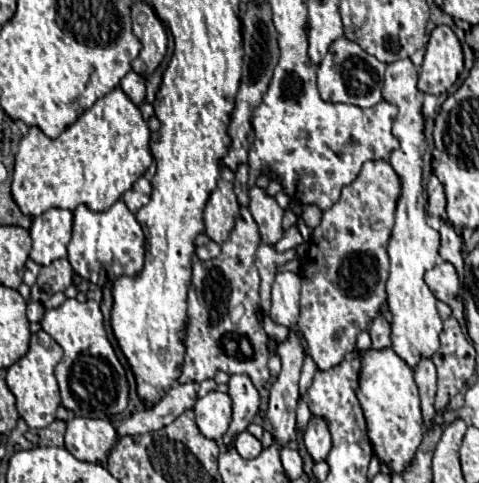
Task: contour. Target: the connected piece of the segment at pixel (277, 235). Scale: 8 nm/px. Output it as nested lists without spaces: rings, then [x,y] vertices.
[[[251,186],[249,188],[249,212],[253,214],[259,230],[261,230],[261,238],[265,244],[275,244],[281,240],[283,230],[281,230],[281,222],[283,222],[283,214],[285,210],[275,202],[273,196],[269,196],[263,188]]]

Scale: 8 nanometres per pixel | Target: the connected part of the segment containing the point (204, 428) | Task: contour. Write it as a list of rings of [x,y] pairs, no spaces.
[[[209,392],[195,404],[195,420],[203,436],[221,440],[231,422],[231,398],[223,392]]]

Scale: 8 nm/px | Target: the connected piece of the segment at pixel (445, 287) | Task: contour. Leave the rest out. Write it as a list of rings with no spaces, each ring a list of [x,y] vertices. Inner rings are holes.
[[[443,262],[443,264],[435,266],[433,270],[429,270],[425,274],[425,282],[431,288],[431,292],[435,294],[435,298],[441,302],[447,302],[447,304],[457,296],[459,286],[461,286],[459,276],[457,276],[453,264],[449,264],[449,262]]]

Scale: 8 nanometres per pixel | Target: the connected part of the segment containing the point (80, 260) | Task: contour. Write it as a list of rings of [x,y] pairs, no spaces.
[[[117,200],[109,210],[95,212],[87,206],[77,206],[73,218],[73,238],[69,242],[69,262],[73,270],[95,284],[113,282],[115,278],[127,274],[135,276],[143,268],[145,256],[145,236],[141,224],[135,220],[125,202]]]

